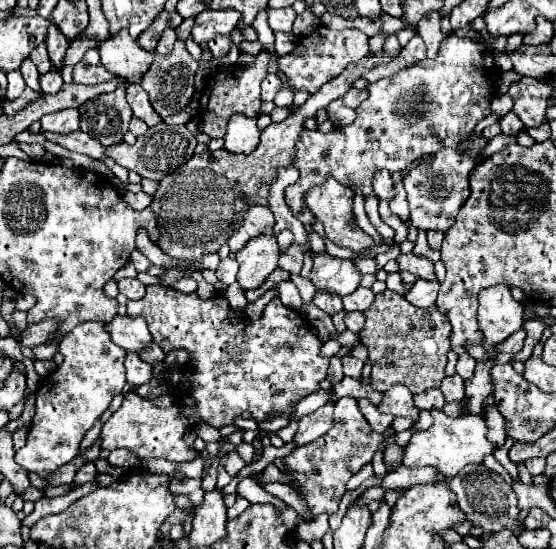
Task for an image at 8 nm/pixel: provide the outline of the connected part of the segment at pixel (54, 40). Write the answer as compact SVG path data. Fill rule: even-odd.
M49 26L49 34L47 34L47 50L49 50L49 58L51 58L51 64L57 72L61 72L63 68L63 58L65 58L65 50L69 46L69 42L65 40L65 36L61 36L61 32L57 30L57 26Z

